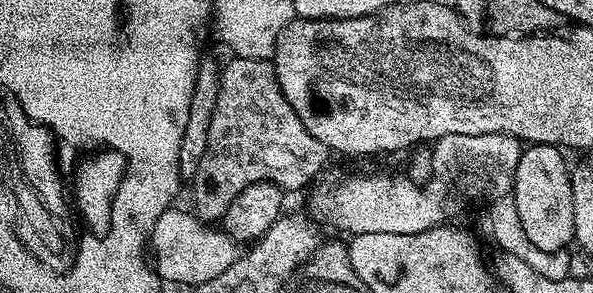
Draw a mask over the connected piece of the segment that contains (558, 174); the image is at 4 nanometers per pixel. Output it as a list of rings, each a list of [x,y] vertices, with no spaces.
[[[531,144],[519,155],[513,191],[515,203],[519,206],[517,220],[521,220],[525,236],[529,236],[529,240],[541,248],[541,252],[567,250],[574,239],[572,171],[563,154],[564,151],[558,146]]]

